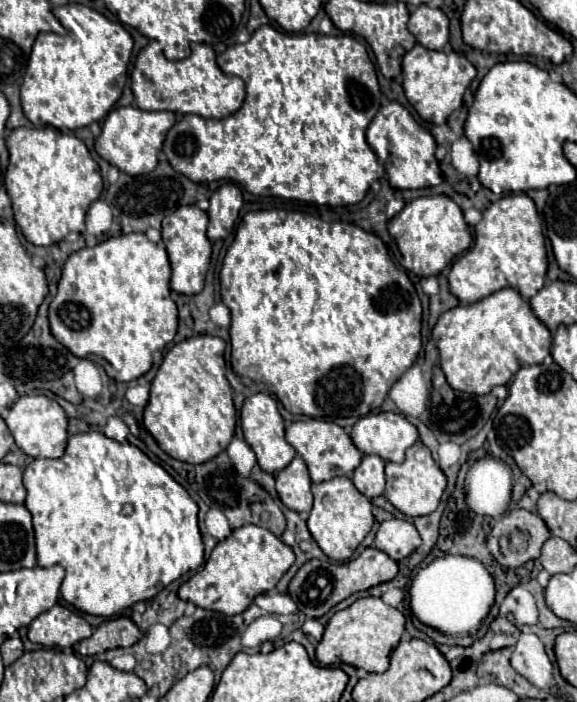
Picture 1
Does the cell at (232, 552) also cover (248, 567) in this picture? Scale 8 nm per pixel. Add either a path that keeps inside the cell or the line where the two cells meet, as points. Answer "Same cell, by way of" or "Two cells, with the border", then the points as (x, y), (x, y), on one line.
Same cell, by way of (245, 567)

